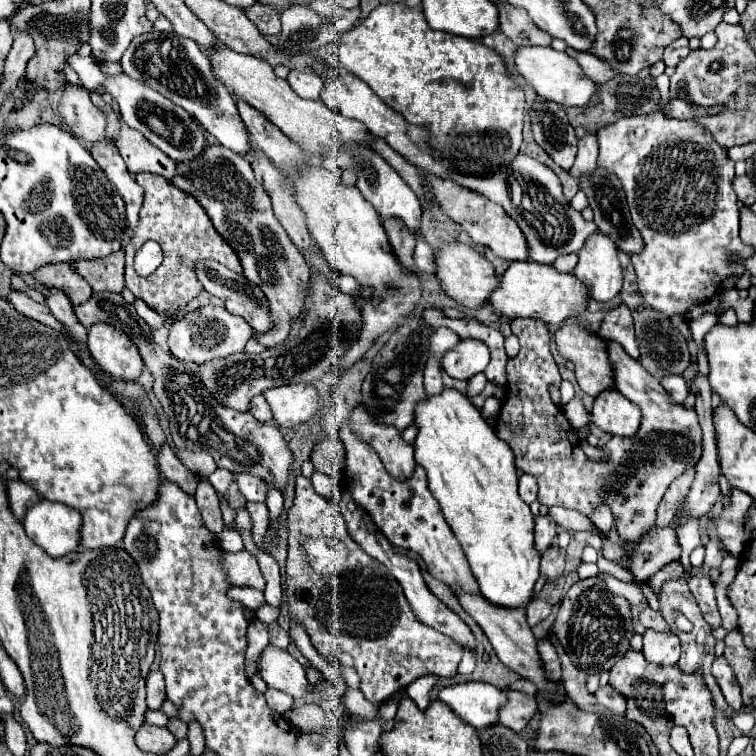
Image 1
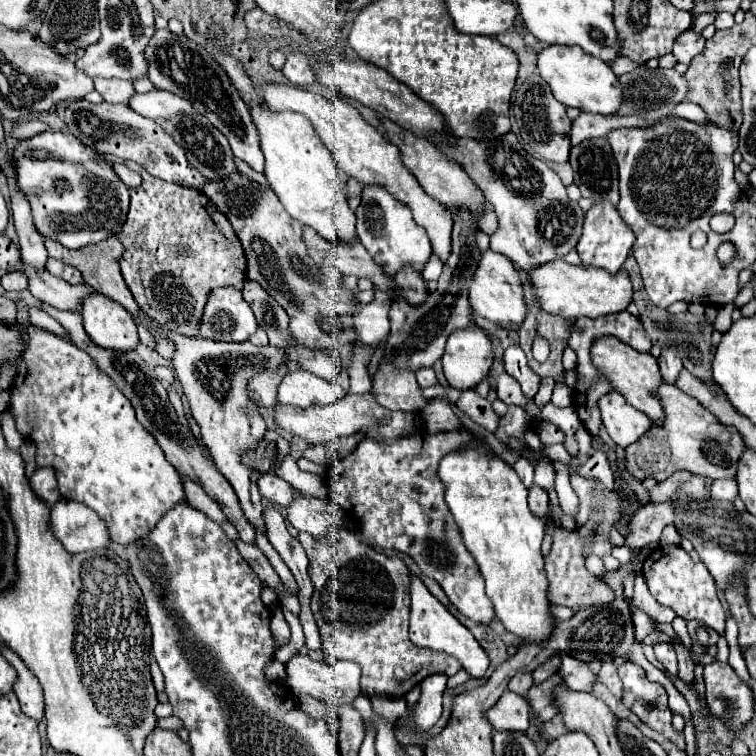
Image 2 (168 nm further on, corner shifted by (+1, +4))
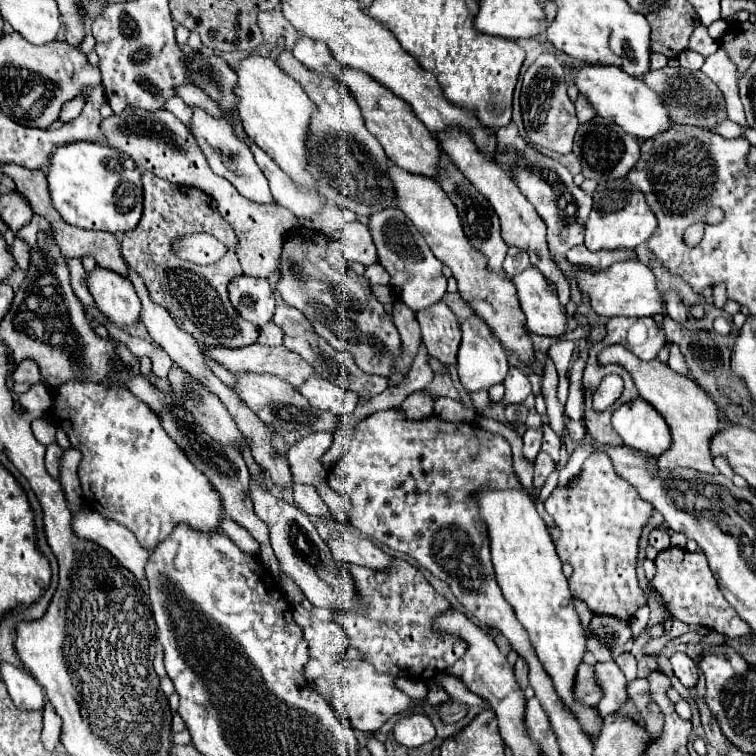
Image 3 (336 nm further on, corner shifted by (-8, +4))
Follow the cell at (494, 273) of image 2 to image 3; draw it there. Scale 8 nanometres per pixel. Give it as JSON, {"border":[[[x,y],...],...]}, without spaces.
{"border":[[[529,265],[525,271],[509,277],[509,281],[517,289],[517,301],[521,313],[525,315],[527,331],[545,337],[559,337],[565,333],[565,309],[547,289],[547,283],[543,275],[539,275],[537,267]]]}

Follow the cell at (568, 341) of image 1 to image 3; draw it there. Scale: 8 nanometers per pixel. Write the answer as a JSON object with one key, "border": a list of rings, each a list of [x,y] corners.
{"border":[[[623,345],[605,347],[599,353],[599,363],[601,365],[617,363],[617,365],[625,367],[631,373],[639,395],[647,403],[651,403],[667,421],[667,425],[671,429],[671,447],[667,453],[663,453],[663,457],[657,459],[661,471],[671,471],[675,467],[687,467],[687,469],[695,469],[701,473],[717,473],[717,469],[713,467],[711,453],[709,453],[709,439],[715,431],[719,431],[717,405],[693,379],[675,373],[669,365],[661,363],[659,359],[645,363],[645,361],[637,359],[631,351],[627,351]]]}

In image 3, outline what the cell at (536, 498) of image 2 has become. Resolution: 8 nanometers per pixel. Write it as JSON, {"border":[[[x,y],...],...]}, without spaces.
{"border":[[[539,453],[537,455],[537,461],[535,461],[535,477],[533,477],[533,485],[535,485],[535,491],[539,493],[545,485],[545,481],[549,479],[549,475],[555,471],[555,463],[549,455],[545,453]]]}

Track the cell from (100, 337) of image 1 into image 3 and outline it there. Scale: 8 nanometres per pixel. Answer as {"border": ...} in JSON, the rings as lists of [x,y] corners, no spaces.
{"border":[[[95,267],[95,271],[87,277],[87,287],[99,313],[117,327],[131,327],[139,321],[141,301],[131,281]]]}

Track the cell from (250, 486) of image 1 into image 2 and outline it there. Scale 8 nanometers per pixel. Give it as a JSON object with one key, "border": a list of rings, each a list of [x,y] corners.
{"border":[[[272,473],[260,475],[258,489],[264,499],[270,499],[272,503],[278,503],[280,507],[288,507],[296,497],[296,489]]]}

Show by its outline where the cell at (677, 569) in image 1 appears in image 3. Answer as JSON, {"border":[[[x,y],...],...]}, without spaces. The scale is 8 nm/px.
{"border":[[[669,547],[657,555],[655,565],[657,565],[657,573],[653,577],[653,585],[667,601],[673,617],[677,617],[683,623],[713,629],[727,637],[749,635],[747,623],[723,599],[723,595],[715,583],[713,571],[709,569],[707,557],[703,553],[689,553],[689,551],[683,551],[681,547]]]}

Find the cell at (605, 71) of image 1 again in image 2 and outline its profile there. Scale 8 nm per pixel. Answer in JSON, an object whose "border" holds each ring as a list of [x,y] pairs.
{"border":[[[620,57],[616,63],[612,61],[610,67],[614,67],[614,73],[616,73],[616,75],[624,75],[624,73],[628,73],[628,71],[632,71],[632,69],[636,69],[636,67],[640,67],[640,63],[634,63],[634,61],[626,59],[626,57]]]}

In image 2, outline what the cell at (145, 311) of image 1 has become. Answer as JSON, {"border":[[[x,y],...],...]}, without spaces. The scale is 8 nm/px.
{"border":[[[158,325],[160,331],[166,331],[170,339],[176,343],[176,355],[174,355],[174,367],[176,375],[182,383],[184,395],[188,397],[190,409],[194,419],[200,425],[202,441],[210,449],[218,469],[222,475],[230,481],[234,487],[240,505],[244,509],[244,515],[252,527],[258,531],[266,533],[264,517],[262,517],[262,497],[258,493],[258,475],[260,471],[250,469],[248,465],[242,463],[242,455],[248,451],[254,451],[258,443],[262,441],[262,435],[266,433],[266,425],[258,413],[258,407],[248,399],[246,395],[246,383],[262,371],[262,367],[278,367],[280,363],[288,361],[284,351],[266,345],[266,347],[256,347],[250,341],[244,343],[218,343],[212,339],[188,339],[174,335],[166,327]]]}

